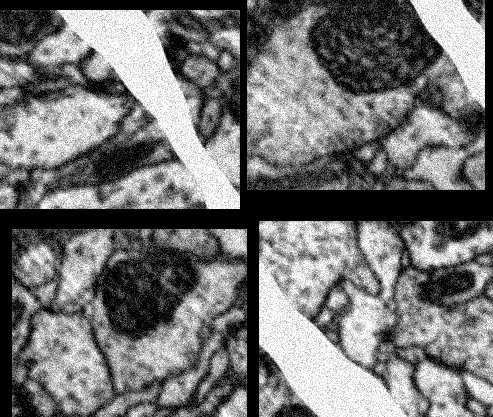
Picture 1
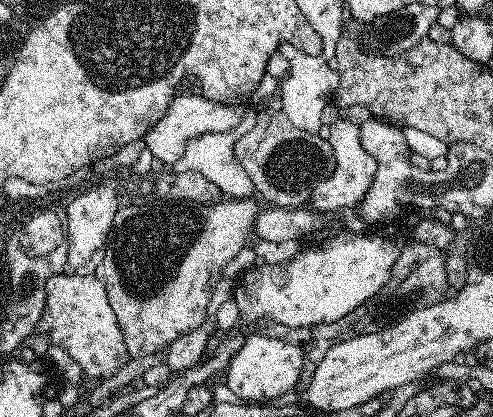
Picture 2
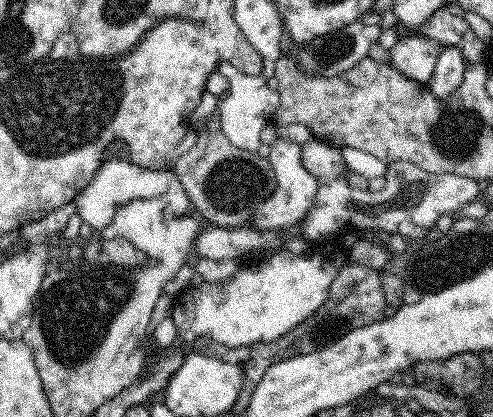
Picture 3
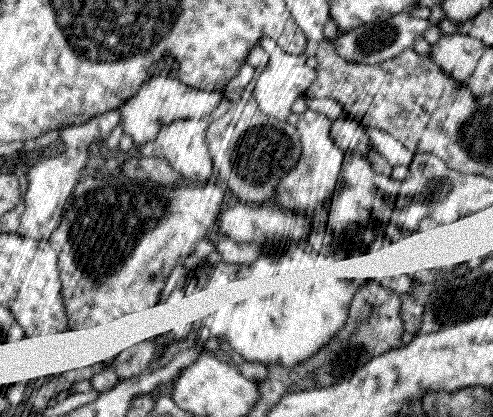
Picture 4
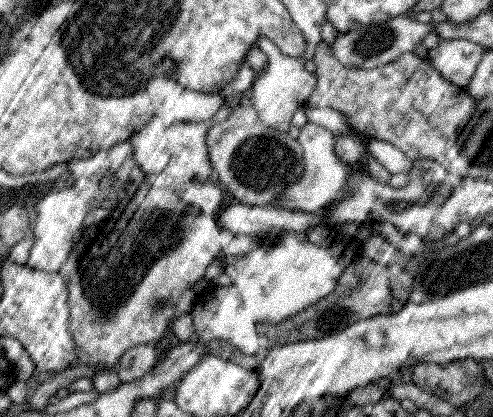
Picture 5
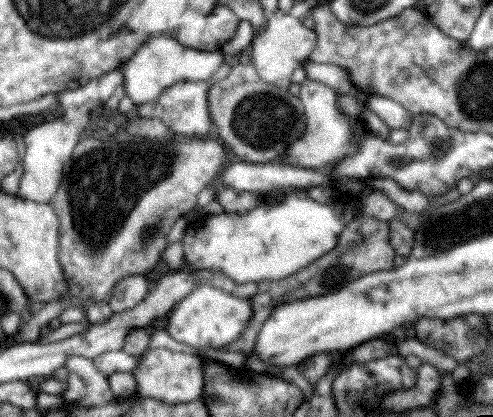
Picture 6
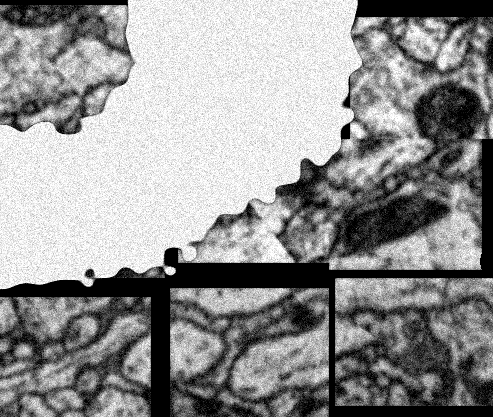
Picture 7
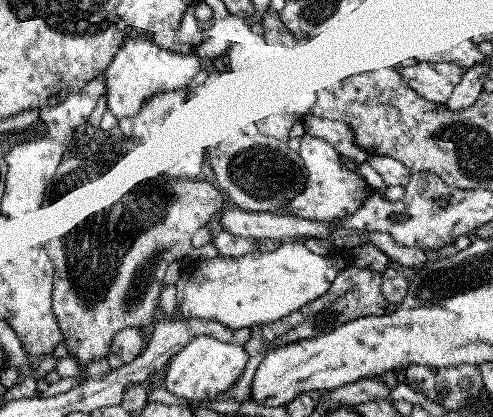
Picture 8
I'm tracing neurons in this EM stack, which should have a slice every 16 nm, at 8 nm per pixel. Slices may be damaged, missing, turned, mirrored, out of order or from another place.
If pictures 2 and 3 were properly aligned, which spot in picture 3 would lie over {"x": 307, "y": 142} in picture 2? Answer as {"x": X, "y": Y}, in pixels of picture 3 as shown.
{"x": 246, "y": 161}

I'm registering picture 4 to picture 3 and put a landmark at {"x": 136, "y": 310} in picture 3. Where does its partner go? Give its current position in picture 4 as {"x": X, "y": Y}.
{"x": 166, "y": 231}

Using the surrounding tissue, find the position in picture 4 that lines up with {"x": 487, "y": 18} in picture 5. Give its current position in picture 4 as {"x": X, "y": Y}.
{"x": 488, "y": 14}

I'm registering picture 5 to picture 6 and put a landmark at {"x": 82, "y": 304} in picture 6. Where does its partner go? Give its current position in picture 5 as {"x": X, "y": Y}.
{"x": 90, "y": 374}

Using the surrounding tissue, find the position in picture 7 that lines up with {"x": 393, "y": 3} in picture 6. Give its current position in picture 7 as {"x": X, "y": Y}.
{"x": 359, "y": 23}

